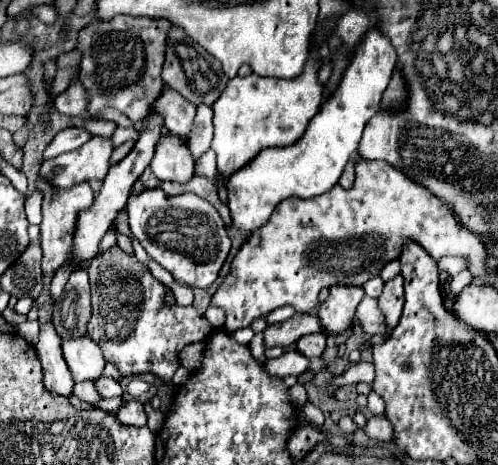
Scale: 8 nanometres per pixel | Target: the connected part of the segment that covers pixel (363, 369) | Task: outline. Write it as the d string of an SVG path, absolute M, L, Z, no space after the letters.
M358 362L352 365L352 369L348 369L346 373L342 375L334 375L332 381L330 381L330 391L336 393L336 389L342 387L342 385L348 385L348 383L368 383L372 385L375 379L374 365L369 362Z

